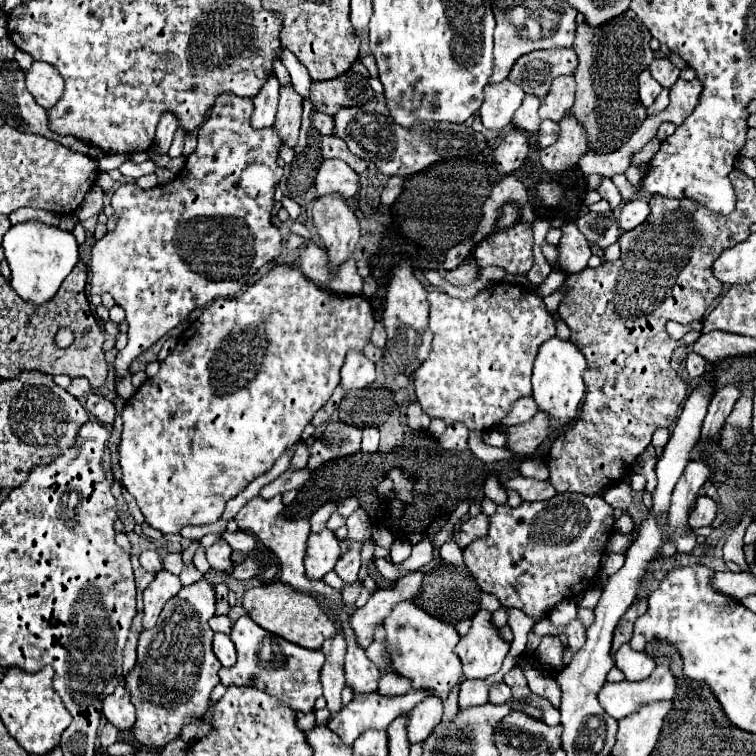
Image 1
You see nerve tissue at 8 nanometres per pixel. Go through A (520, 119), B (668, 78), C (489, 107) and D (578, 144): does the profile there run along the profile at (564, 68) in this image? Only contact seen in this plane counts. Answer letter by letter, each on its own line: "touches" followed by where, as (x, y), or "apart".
A: touches (533, 95)
B: apart
C: touches (516, 84)
D: apart

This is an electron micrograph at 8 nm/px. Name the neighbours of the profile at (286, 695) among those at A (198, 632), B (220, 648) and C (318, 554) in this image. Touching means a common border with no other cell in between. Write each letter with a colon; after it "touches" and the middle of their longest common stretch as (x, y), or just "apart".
A: touches (218, 675)
B: touches (235, 650)
C: apart

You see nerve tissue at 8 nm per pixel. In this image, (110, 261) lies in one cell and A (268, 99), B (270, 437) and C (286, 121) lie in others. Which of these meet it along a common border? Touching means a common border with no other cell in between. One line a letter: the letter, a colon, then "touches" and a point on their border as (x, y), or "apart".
A: touches (251, 117)
B: touches (220, 296)
C: touches (278, 134)

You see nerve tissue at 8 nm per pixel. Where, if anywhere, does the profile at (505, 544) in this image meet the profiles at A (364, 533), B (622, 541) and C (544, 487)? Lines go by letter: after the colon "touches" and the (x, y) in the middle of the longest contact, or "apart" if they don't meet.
A: apart
B: touches (608, 540)
C: touches (540, 500)

